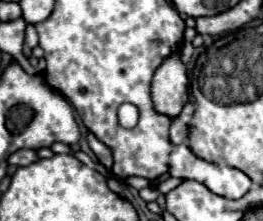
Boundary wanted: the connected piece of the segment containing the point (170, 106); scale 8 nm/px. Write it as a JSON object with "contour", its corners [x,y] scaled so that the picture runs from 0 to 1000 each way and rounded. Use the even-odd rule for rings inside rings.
{"contour":[[[665,240],[643,258],[643,276],[620,276],[574,367],[574,448],[589,502],[635,520],[643,538],[665,538],[719,448],[711,385],[711,312],[688,285],[681,240]]]}

